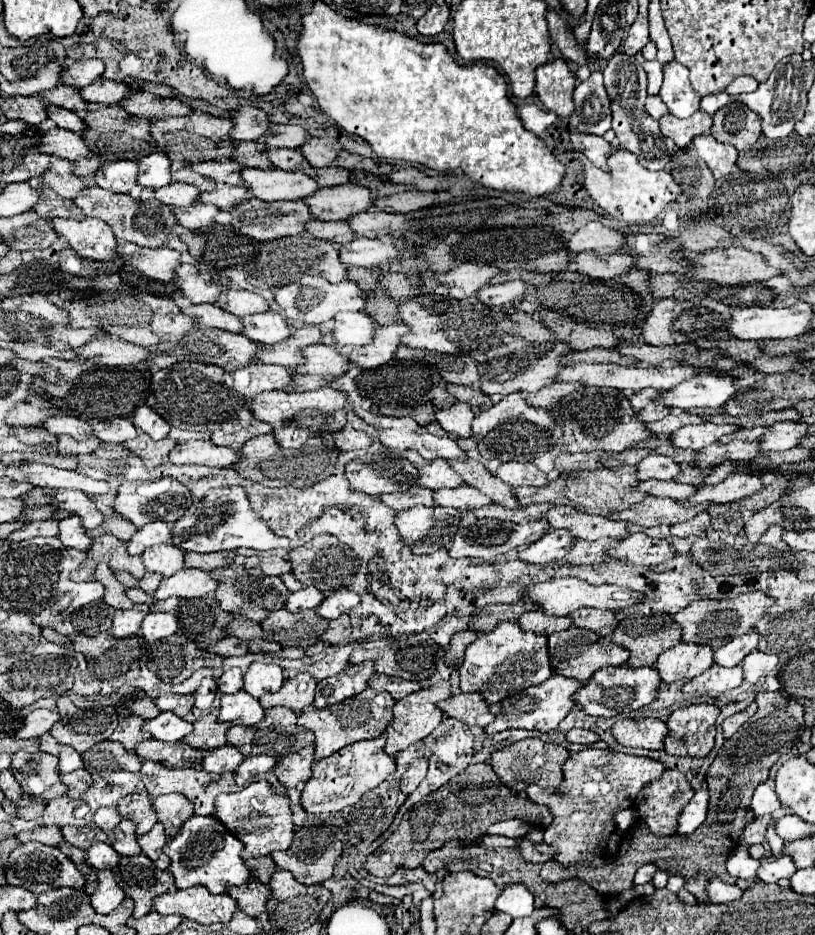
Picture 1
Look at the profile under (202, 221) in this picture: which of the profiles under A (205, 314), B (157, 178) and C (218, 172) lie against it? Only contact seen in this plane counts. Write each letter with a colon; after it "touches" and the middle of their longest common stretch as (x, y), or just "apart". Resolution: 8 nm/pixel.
A: apart
B: apart
C: apart

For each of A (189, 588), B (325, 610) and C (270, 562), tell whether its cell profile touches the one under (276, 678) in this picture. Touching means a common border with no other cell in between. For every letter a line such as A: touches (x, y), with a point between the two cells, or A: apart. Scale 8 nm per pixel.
A: apart
B: apart
C: apart

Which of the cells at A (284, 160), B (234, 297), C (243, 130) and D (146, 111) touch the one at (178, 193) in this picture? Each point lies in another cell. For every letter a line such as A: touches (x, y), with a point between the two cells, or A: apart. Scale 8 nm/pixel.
A: apart
B: apart
C: apart
D: apart

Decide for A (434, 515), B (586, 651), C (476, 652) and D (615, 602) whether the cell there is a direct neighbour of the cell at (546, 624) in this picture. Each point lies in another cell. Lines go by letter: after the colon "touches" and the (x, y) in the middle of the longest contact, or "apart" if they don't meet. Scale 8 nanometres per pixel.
A: apart
B: touches (561, 630)
C: touches (530, 630)
D: touches (553, 615)

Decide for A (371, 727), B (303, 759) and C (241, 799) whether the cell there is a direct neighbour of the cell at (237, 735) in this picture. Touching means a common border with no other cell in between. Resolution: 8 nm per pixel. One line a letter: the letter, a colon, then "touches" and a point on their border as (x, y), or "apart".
A: touches (306, 727)
B: touches (295, 751)
C: apart

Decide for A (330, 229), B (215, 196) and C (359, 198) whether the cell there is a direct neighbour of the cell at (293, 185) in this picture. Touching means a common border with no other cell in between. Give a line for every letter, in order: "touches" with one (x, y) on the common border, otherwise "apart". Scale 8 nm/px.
A: apart
B: touches (248, 189)
C: touches (311, 194)

